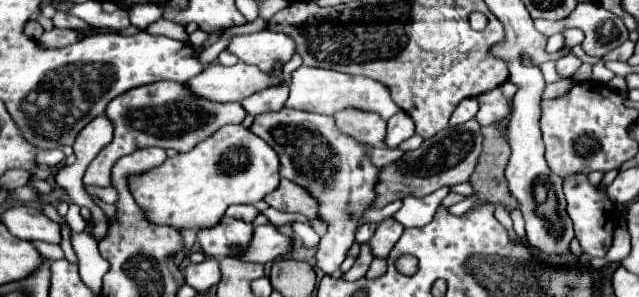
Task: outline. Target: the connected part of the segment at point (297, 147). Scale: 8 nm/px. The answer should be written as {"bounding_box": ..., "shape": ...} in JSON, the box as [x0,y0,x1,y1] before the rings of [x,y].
{"bounding_box":[251,108,381,274],"shape":[[[293,108],[259,114],[251,130],[277,152],[281,176],[303,186],[307,194],[317,200],[317,218],[327,224],[325,238],[321,238],[317,250],[317,266],[325,274],[339,270],[339,264],[345,260],[347,250],[355,242],[355,228],[363,212],[369,210],[377,198],[375,184],[381,168],[369,160],[367,144],[343,134],[335,126],[333,116]]]}

